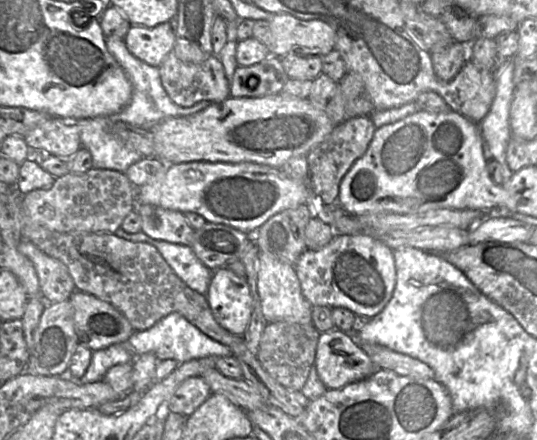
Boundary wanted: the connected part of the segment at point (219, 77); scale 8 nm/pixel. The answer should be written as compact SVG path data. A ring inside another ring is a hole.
M173 49L158 68L165 91L179 106L190 107L202 100L219 103L230 97L230 82L219 55L213 54L206 61L193 64L181 61Z

